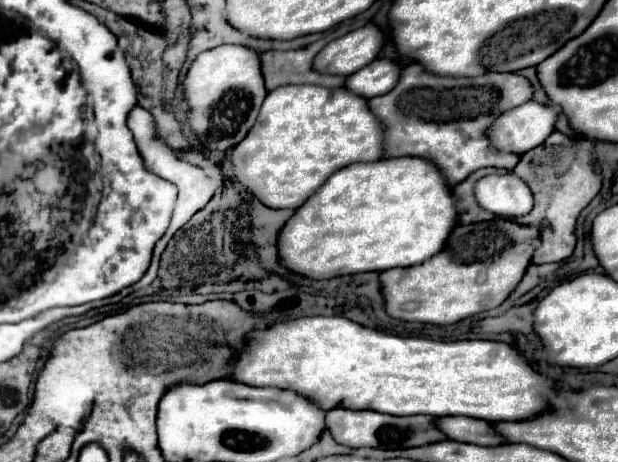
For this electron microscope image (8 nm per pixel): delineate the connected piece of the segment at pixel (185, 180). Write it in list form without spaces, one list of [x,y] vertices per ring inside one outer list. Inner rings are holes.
[[[136,106],[136,108],[130,112],[130,116],[128,116],[128,124],[130,124],[130,130],[132,130],[132,134],[134,134],[136,146],[138,146],[138,150],[140,150],[142,158],[144,158],[146,168],[148,168],[148,170],[152,170],[154,174],[158,174],[160,178],[166,178],[168,182],[176,184],[176,188],[178,188],[178,200],[176,200],[176,208],[174,208],[174,216],[172,216],[170,228],[168,228],[168,230],[166,230],[166,234],[158,240],[158,244],[156,244],[156,248],[154,248],[154,258],[152,258],[150,268],[146,270],[146,274],[144,274],[144,276],[142,276],[136,284],[132,284],[132,286],[124,288],[124,290],[122,290],[122,294],[120,294],[120,298],[128,296],[128,294],[130,294],[130,292],[134,292],[134,290],[140,290],[140,288],[148,286],[148,284],[156,278],[156,274],[158,274],[160,254],[164,252],[164,248],[166,248],[168,240],[174,236],[174,232],[176,232],[180,226],[184,226],[184,224],[190,220],[190,216],[194,216],[194,214],[196,214],[202,206],[206,206],[206,202],[210,202],[210,198],[212,198],[212,196],[214,196],[214,192],[218,190],[218,184],[216,184],[216,182],[214,182],[214,180],[212,180],[212,178],[210,178],[210,176],[208,176],[202,168],[194,166],[194,164],[190,164],[190,162],[186,162],[186,160],[176,158],[176,156],[174,156],[174,152],[172,152],[172,148],[170,148],[168,144],[164,144],[164,142],[158,138],[154,118],[152,118],[152,114],[150,114],[148,110],[144,110],[144,108]]]

